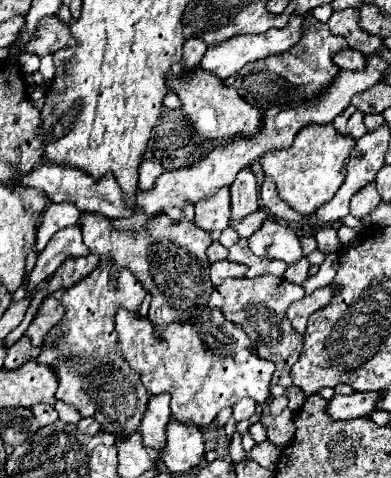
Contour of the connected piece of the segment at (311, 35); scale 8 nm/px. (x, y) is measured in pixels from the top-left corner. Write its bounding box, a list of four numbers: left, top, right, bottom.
[225,16,349,112]

